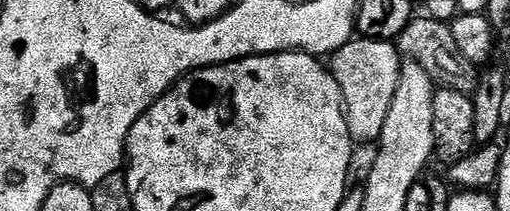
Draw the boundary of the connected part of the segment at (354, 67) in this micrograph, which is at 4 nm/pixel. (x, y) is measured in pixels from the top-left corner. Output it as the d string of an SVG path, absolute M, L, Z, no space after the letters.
M354 37L331 56L331 70L345 102L345 120L354 144L364 139L380 140L383 121L395 101L403 59L396 46L384 39Z

